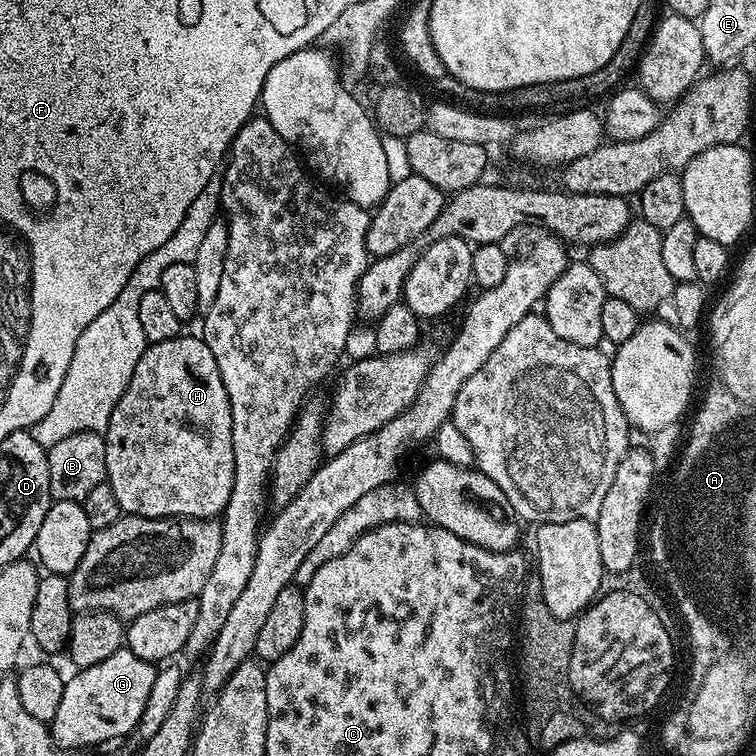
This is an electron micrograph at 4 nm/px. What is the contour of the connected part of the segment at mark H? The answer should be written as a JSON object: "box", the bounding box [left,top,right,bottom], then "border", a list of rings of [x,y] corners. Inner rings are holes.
{"box":[102,334,234,520],"border":[[[181,334],[166,342],[149,344],[144,349],[142,358],[138,358],[138,366],[134,366],[134,374],[122,398],[118,398],[118,406],[114,406],[114,414],[110,414],[108,429],[102,435],[106,446],[106,482],[118,498],[121,513],[159,520],[164,520],[167,516],[189,516],[192,520],[210,520],[219,517],[224,511],[226,502],[230,502],[230,490],[234,486],[234,442],[232,441],[230,398],[222,382],[218,362],[214,354],[210,354],[210,346],[206,346],[206,342],[199,335]]]}

